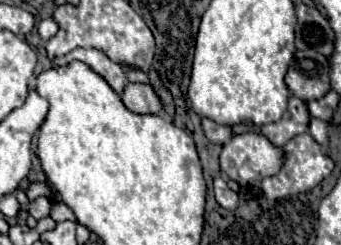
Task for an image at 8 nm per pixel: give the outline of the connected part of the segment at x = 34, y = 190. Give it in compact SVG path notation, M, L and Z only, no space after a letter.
M31 181L25 193L27 193L29 201L33 201L37 197L47 197L47 199L53 201L53 189L51 189L49 181Z

